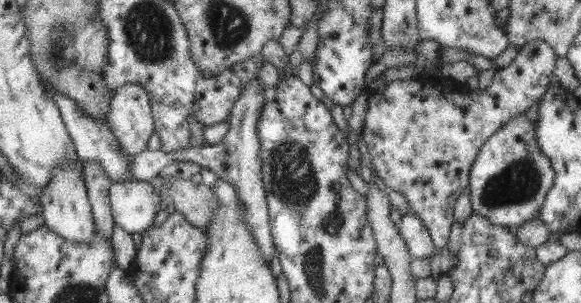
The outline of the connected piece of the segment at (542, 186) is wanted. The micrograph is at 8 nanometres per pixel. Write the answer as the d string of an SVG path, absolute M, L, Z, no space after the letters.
M524 113L503 124L482 145L472 163L469 174L470 202L474 214L487 218L492 224L517 226L538 216L544 197L555 183L555 172L550 159L542 154L535 135L535 123L530 123Z

